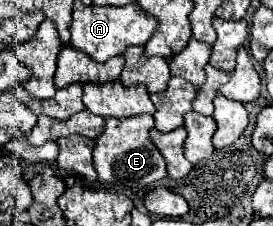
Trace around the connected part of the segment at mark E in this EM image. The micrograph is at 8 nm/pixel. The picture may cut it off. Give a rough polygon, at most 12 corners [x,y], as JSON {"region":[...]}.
{"region":[[152,114],[106,118],[94,146],[100,182],[144,188],[166,160]]}

